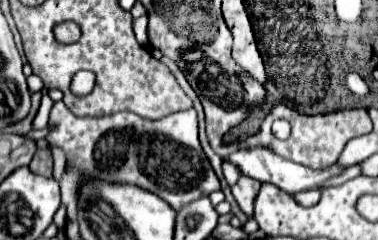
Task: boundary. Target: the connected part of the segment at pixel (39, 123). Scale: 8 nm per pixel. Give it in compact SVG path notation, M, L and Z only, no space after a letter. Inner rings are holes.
M44 94L44 96L42 96L42 104L40 104L40 108L38 108L38 114L36 114L34 122L32 122L32 128L36 128L36 130L46 128L46 124L48 124L48 114L50 114L52 104L54 104L54 102L50 100L50 96Z

